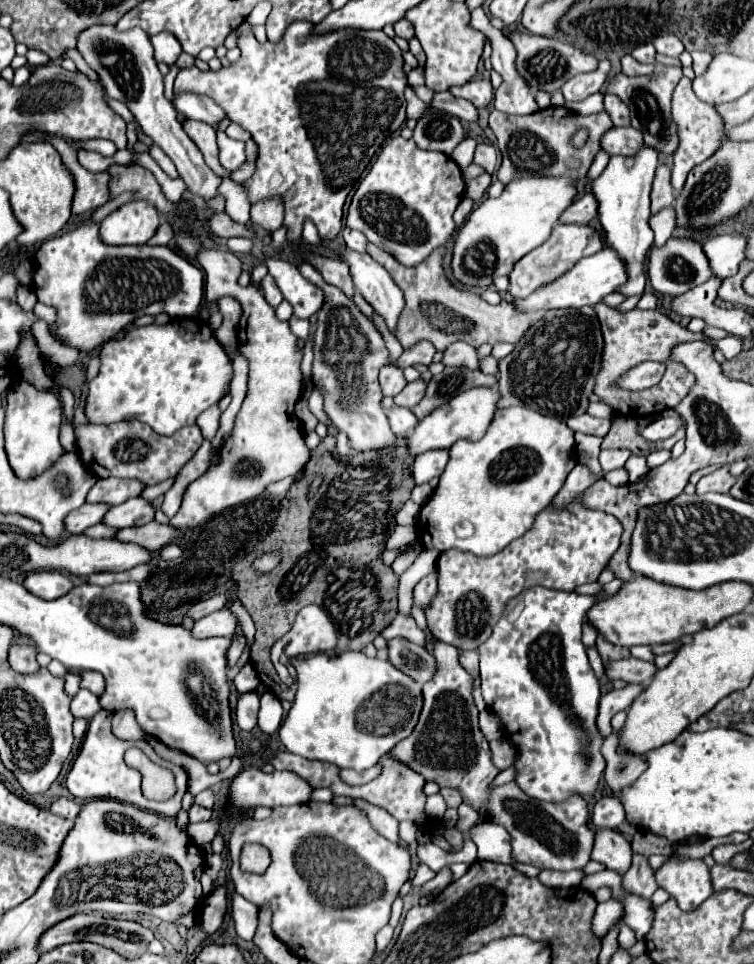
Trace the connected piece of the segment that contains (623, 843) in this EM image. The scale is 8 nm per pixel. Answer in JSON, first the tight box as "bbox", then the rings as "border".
{"bbox":[592,828,632,876],"border":[[[600,828],[594,838],[592,860],[604,864],[606,868],[610,868],[622,876],[630,868],[632,848],[618,830]]]}

